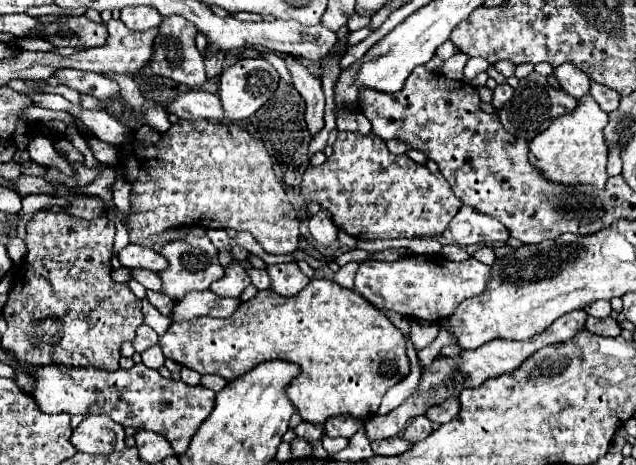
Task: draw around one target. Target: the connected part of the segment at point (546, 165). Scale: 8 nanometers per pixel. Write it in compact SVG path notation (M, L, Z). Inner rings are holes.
M591 94L577 100L577 108L565 116L553 120L553 124L531 140L529 160L559 184L593 184L603 188L607 182L607 142L603 128L607 126L607 114L599 108Z

